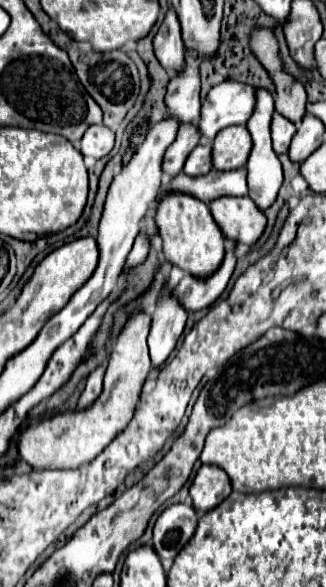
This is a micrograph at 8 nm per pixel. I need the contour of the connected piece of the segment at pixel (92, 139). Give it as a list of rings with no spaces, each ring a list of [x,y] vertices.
[[[96,124],[84,132],[80,152],[84,156],[92,156],[98,160],[98,158],[106,156],[112,150],[112,146],[114,146],[114,132],[110,128],[106,128],[104,124]]]

